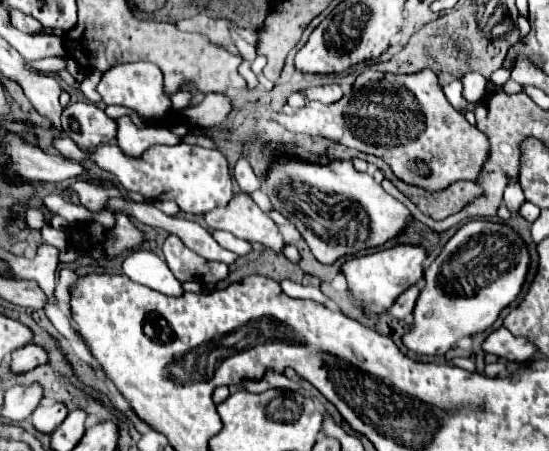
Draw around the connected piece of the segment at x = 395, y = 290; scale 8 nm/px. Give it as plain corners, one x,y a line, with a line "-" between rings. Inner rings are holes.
394,245
390,249
380,249
370,255
354,257
342,265
342,271
346,273
346,281
354,297
360,299
368,311
380,313
388,309
402,291
422,279
422,265
426,257
428,251
422,245

